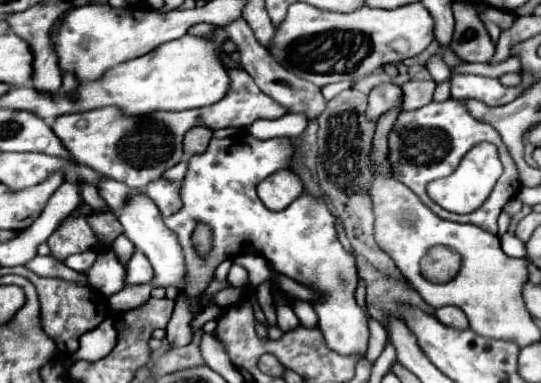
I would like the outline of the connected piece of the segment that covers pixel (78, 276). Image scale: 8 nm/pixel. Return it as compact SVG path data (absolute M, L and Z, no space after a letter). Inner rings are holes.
M35 256L35 260L29 260L25 264L25 268L29 268L31 272L35 272L37 276L43 276L43 278L61 278L61 280L69 280L69 282L87 286L87 278L81 272L67 268L63 262L51 258L51 256Z

